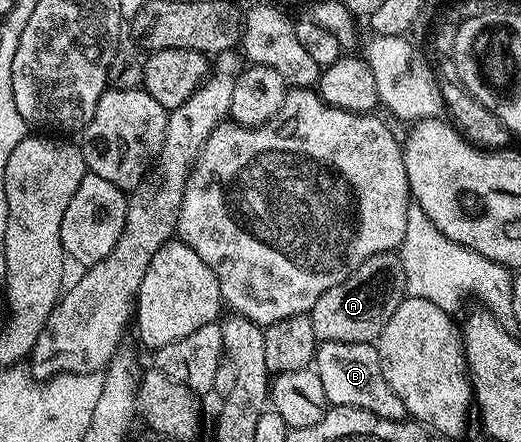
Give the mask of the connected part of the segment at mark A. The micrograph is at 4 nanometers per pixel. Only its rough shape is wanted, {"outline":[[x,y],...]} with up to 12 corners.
{"outline":[[369,255],[309,316],[316,342],[378,342],[406,293],[402,256]]}

